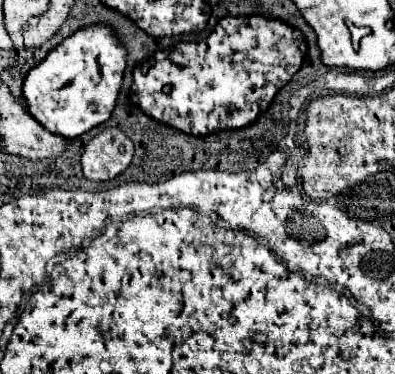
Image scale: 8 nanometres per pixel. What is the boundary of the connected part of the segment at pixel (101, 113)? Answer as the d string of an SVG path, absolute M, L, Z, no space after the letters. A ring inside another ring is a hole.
M91 25L91 29L75 31L27 73L23 83L27 109L47 131L67 139L79 137L111 117L123 85L125 65L127 49L119 45L119 37L111 29Z

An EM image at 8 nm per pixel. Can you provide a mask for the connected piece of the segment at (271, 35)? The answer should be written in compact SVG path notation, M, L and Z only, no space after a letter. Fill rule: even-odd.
M263 15L225 17L207 39L199 43L177 43L169 51L155 53L157 63L147 71L147 75L141 73L141 67L137 67L133 73L135 81L131 87L131 101L149 117L187 135L209 135L221 129L241 129L269 109L277 91L285 87L301 69L305 57L307 41L299 29ZM163 85L171 85L171 93L163 93Z

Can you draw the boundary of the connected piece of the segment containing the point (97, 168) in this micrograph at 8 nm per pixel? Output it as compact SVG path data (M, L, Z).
M107 127L85 145L83 175L91 181L113 179L129 167L133 153L133 141L119 127Z

